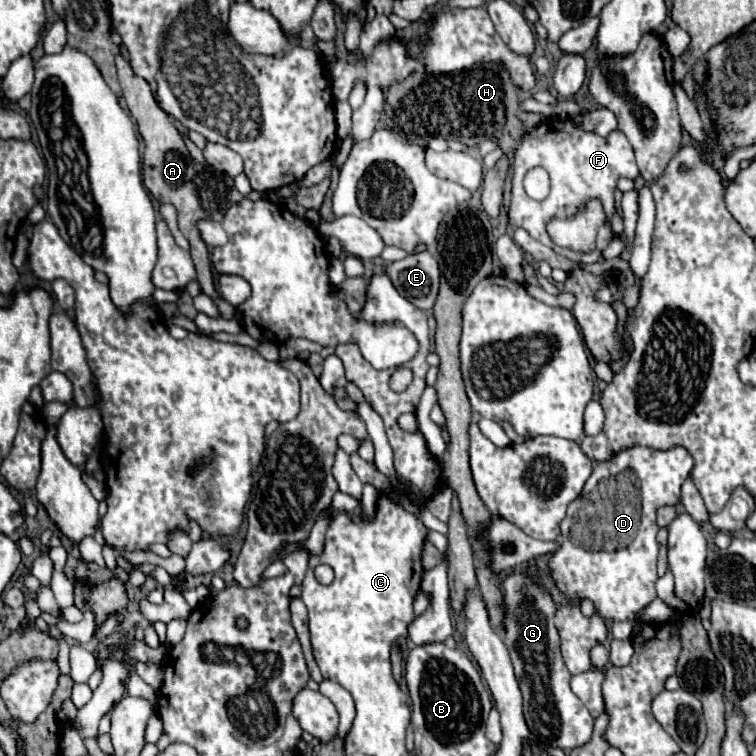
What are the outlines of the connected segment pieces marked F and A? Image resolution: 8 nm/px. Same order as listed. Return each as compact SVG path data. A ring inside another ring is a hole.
M566 118L566 120L544 120L538 128L524 134L522 144L518 146L518 150L514 154L512 200L510 200L510 212L508 212L510 226L524 228L534 240L550 246L556 254L562 254L576 264L598 262L602 250L614 238L614 232L610 228L610 218L616 214L616 208L614 208L616 184L618 184L620 178L636 178L638 174L640 172L638 172L638 166L636 166L636 160L634 160L634 150L630 146L630 142L626 140L626 136L622 136L622 132L614 130L610 136L602 138L594 132L582 130L570 118ZM534 166L542 166L542 168L546 168L546 172L550 172L552 192L544 202L536 202L536 200L528 198L524 188L522 188L524 174ZM592 198L598 198L602 202L606 218L608 218L608 222L598 230L596 250L592 254L578 254L578 252L556 246L546 232L546 224L554 218L566 220L566 218L576 216L584 208L584 204Z
M116 56L116 68L118 68L118 80L120 80L120 86L122 86L124 100L128 104L130 114L134 116L134 120L138 124L138 132L140 132L144 146L146 146L144 148L144 166L142 166L144 186L152 194L152 198L156 198L160 204L172 204L178 210L178 226L180 226L182 234L186 236L186 240L190 242L190 254L192 254L192 260L194 260L194 266L196 266L196 280L198 280L202 292L214 300L220 316L230 320L230 318L234 318L236 308L230 306L214 288L210 254L208 254L204 240L198 234L196 222L204 220L204 218L222 220L222 216L226 214L226 210L232 204L240 202L242 198L248 198L248 196L242 196L234 188L234 178L228 176L226 172L216 172L212 166L206 166L206 164L192 160L192 156L190 156L188 148L184 146L176 126L172 124L170 116L156 102L148 82L132 72L132 66L128 64L128 60L124 56Z

